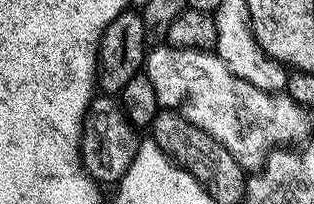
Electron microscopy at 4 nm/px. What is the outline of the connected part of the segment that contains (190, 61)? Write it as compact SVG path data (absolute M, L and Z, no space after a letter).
M160 43L157 49L149 48L146 53L146 75L154 83L154 95L161 109L175 109L196 127L202 127L245 171L259 169L256 164L256 137L236 137L232 133L232 97L240 89L232 89L232 73L224 73L226 63L215 52L202 49L179 49L167 43Z

